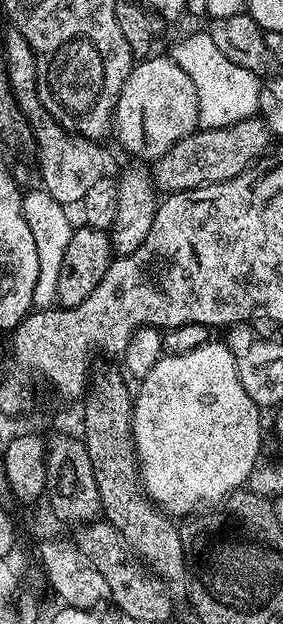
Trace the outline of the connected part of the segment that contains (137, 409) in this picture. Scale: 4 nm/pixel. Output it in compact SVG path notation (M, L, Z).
M207 341L188 353L175 353L172 357L163 355L138 385L131 407L131 434L135 440L135 457L139 461L139 480L158 508L172 518L187 519L218 506L250 482L252 471L261 461L261 409L249 391L245 391L231 348L226 343Z

